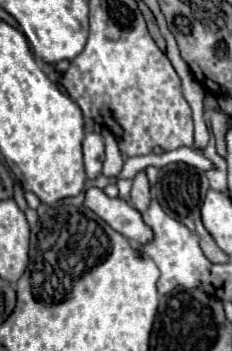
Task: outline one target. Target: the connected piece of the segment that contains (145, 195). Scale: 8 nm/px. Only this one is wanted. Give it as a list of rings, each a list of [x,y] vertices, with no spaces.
[[[137,173],[133,179],[133,187],[131,187],[131,203],[137,211],[145,211],[151,203],[151,187],[149,181],[145,177],[145,173]]]

